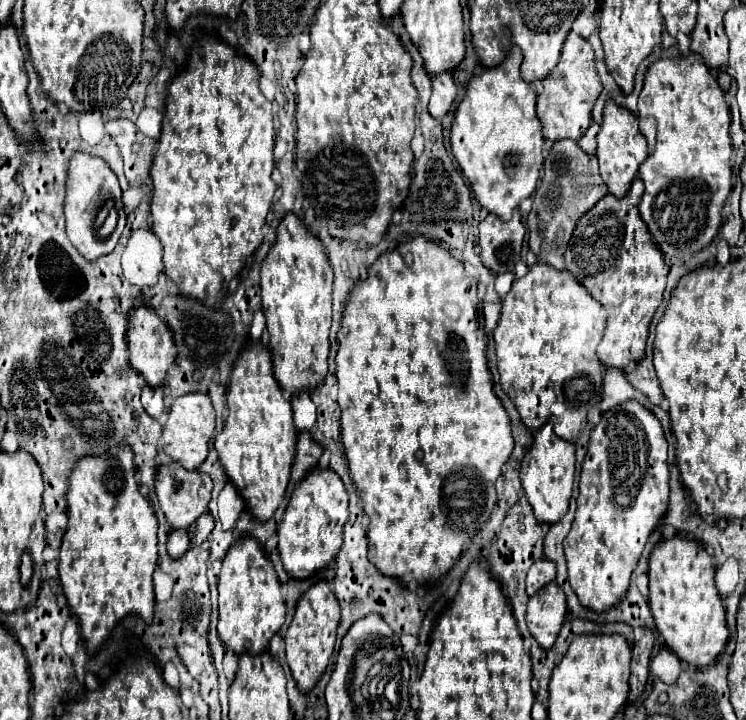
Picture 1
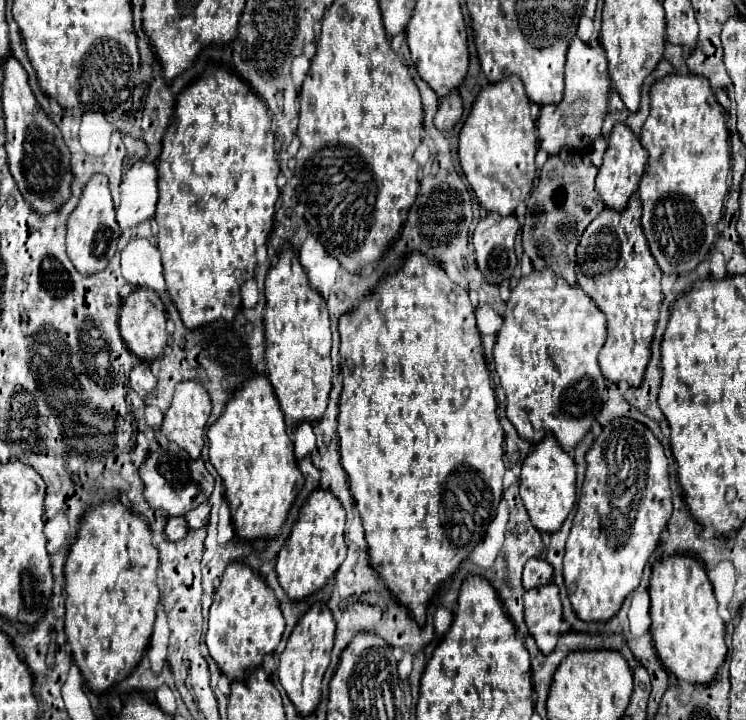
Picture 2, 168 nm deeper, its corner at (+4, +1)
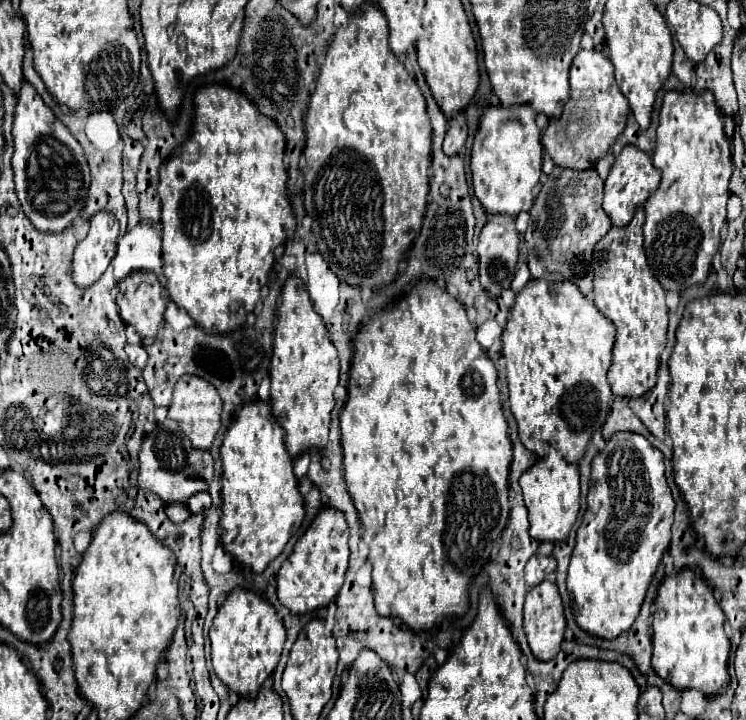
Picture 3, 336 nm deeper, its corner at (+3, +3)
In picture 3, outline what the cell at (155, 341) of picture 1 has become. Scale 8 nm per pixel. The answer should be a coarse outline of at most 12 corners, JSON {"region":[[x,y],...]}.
{"region":[[128,274],[118,308],[140,338],[154,338],[166,302],[156,274]]}

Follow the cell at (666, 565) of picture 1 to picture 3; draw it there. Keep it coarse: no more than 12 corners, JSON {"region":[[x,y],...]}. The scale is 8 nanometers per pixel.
{"region":[[666,576],[652,614],[652,668],[706,698],[730,686],[714,590]]}

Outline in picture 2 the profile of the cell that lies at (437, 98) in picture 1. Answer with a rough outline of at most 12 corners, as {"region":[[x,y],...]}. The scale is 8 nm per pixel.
{"region":[[457,92],[439,98],[433,122],[437,130],[453,128],[463,114]]}

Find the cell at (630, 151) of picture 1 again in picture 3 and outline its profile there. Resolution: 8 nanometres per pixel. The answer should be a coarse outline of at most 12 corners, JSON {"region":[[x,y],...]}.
{"region":[[626,146],[604,184],[604,210],[626,226],[660,186],[650,156]]}

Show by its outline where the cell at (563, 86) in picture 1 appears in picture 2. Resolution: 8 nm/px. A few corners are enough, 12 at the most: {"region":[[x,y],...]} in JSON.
{"region":[[573,38],[565,94],[539,110],[539,146],[585,152],[601,134],[605,50]]}

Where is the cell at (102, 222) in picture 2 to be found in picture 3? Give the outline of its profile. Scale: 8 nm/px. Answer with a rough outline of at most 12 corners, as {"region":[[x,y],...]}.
{"region":[[90,218],[90,232],[74,252],[78,288],[100,280],[116,254],[118,220]]}

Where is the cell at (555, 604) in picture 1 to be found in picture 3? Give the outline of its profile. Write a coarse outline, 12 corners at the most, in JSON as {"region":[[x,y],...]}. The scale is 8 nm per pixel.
{"region":[[552,580],[530,588],[524,632],[538,660],[552,660],[566,618]]}

